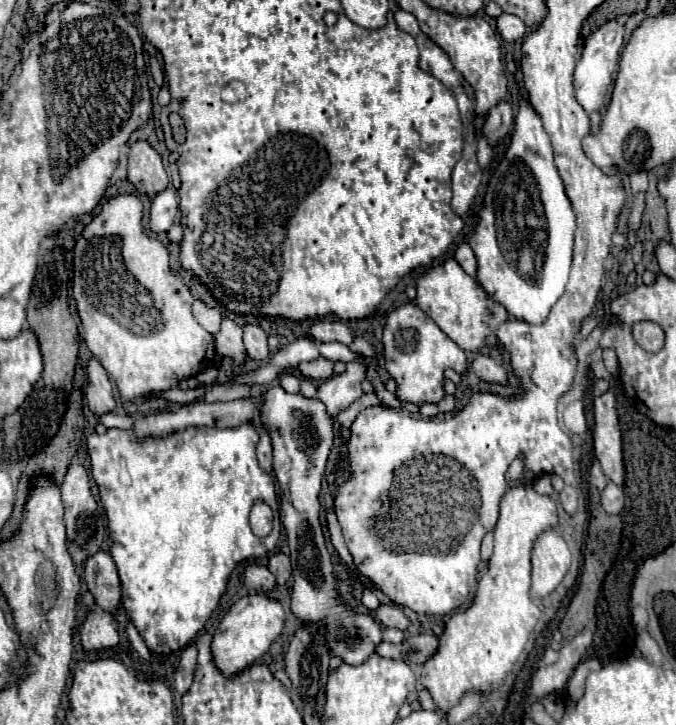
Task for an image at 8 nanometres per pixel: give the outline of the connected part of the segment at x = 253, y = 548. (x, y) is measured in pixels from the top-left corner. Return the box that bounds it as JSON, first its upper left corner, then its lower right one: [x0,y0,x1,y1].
[87,424,281,656]

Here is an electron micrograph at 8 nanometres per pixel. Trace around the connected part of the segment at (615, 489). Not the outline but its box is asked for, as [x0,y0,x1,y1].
[601,482,625,514]

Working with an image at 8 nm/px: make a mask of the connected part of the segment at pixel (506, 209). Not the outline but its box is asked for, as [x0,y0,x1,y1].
[469,102,575,324]

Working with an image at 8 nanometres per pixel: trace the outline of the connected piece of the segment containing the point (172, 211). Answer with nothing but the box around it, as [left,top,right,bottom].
[149,188,179,234]

